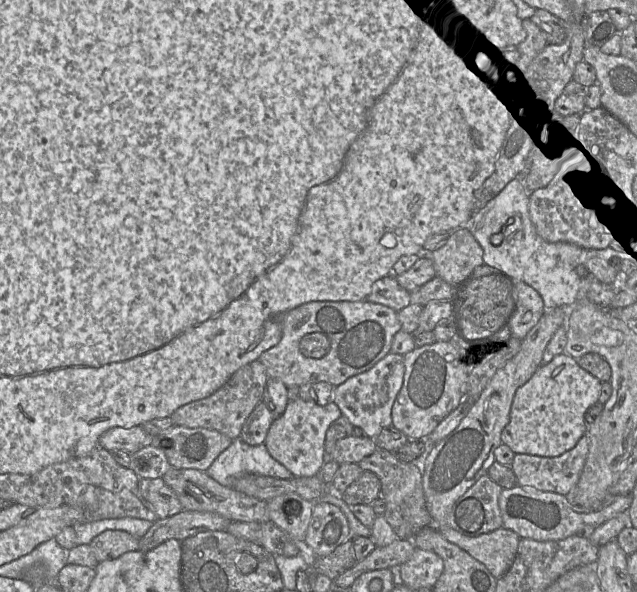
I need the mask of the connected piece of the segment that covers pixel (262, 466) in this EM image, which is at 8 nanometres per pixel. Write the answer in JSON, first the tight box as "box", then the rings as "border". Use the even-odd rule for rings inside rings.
{"box":[206,437,294,487],"border":[[[240,437],[233,440],[211,464],[206,473],[223,486],[231,487],[234,480],[245,474],[275,477],[288,479],[294,477],[293,474],[281,463],[275,460],[269,453],[265,444],[249,445]]]}

